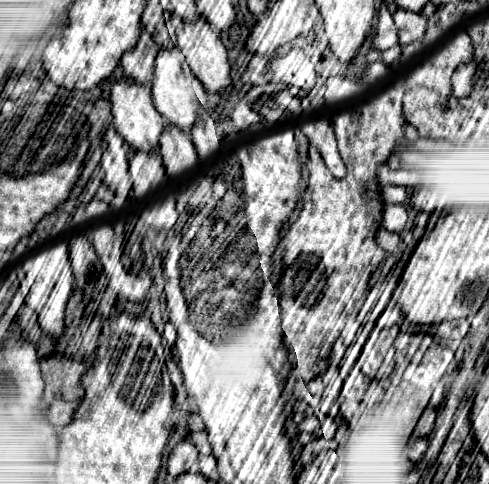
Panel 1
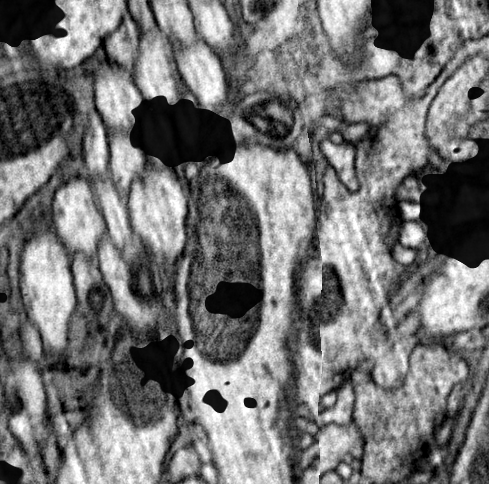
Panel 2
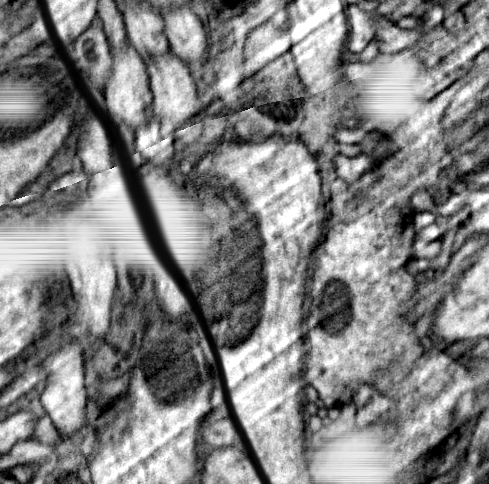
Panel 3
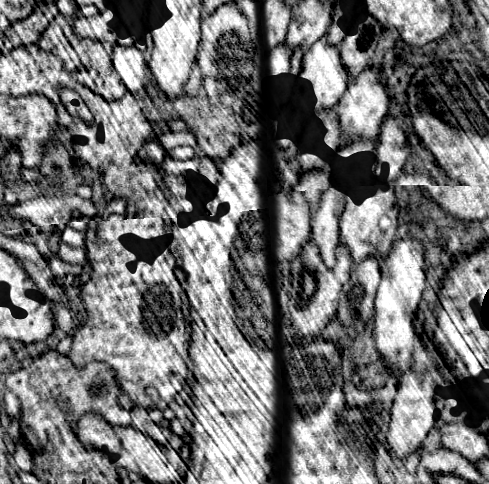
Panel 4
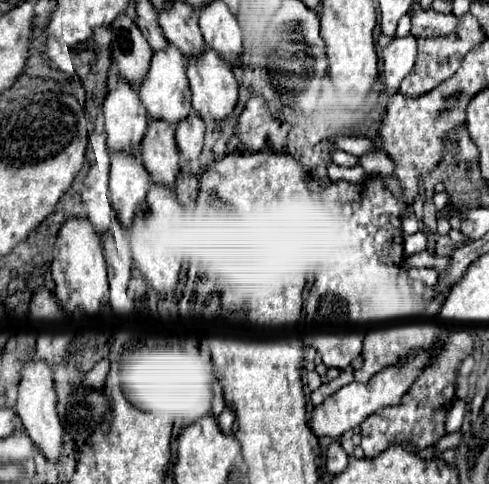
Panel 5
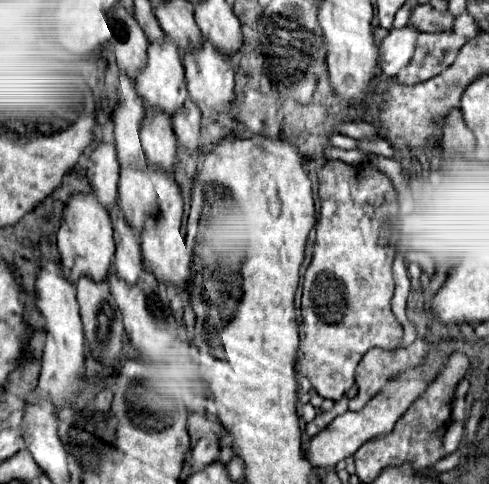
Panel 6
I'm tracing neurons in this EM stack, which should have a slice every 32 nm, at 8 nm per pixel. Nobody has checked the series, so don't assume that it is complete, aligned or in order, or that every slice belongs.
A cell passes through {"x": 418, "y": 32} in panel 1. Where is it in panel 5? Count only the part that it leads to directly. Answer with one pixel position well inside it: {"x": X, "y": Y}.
{"x": 426, "y": 24}

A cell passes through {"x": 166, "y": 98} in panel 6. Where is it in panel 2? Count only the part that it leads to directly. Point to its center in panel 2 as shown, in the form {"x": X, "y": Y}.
{"x": 156, "y": 76}

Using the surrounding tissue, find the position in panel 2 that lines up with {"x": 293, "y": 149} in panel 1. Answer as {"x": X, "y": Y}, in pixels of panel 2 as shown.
{"x": 308, "y": 195}

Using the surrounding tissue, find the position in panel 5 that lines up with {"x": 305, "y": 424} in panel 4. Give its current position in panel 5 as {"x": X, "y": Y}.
{"x": 137, "y": 415}

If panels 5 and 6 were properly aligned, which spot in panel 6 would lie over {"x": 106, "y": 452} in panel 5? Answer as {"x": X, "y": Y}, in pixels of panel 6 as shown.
{"x": 109, "y": 470}

